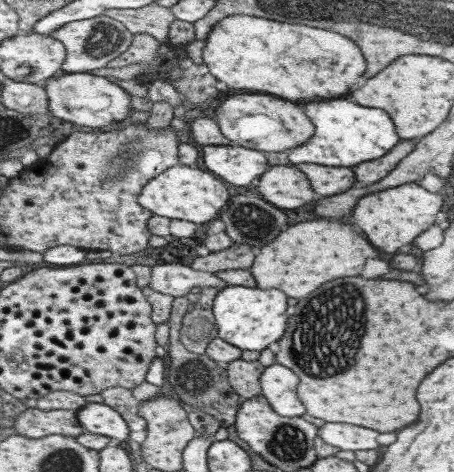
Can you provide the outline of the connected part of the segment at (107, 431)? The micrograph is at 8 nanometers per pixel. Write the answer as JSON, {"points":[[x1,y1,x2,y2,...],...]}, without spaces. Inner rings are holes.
{"points":[[85,402,76,417,84,432,109,437,114,443,131,438,126,422,108,405]]}

